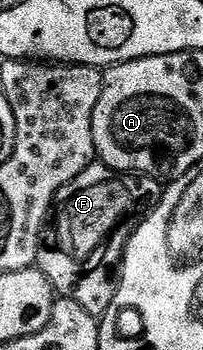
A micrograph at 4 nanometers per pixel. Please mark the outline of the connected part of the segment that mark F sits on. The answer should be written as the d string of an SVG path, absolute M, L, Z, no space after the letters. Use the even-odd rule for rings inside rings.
M102 161L92 163L55 194L57 206L49 223L49 234L39 244L38 270L43 272L62 298L77 301L77 305L90 315L102 317L109 305L113 305L113 297L117 297L123 254L127 251L131 234L139 228L140 220L134 215L135 203L154 205L163 196L164 190L164 184L150 175L115 171Z

